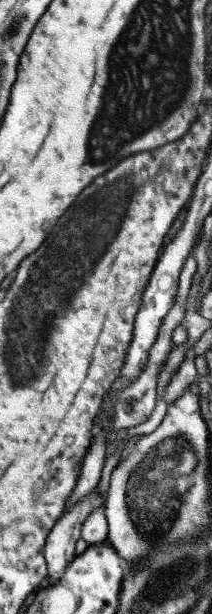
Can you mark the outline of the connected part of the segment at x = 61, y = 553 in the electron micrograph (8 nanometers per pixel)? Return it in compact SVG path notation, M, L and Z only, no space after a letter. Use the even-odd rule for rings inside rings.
M94 487L53 523L43 545L48 583L62 575L66 564L72 561L76 555L74 543L80 539L79 531L84 520L91 511L103 507L104 500L105 495L99 494Z

